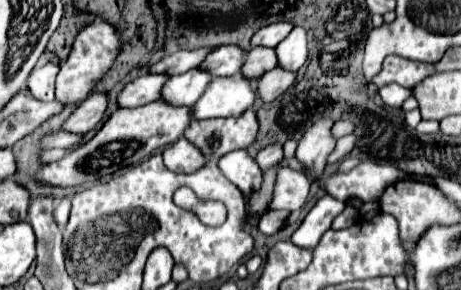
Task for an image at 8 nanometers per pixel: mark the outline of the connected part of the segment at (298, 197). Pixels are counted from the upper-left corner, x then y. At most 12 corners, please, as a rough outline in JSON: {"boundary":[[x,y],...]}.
{"boundary":[[280,169],[270,209],[298,211],[310,181]]}

